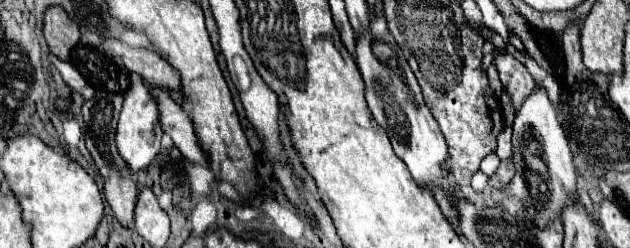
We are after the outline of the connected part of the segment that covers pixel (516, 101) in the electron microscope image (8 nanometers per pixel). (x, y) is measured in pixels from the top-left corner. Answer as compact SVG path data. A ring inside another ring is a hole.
M503 52L495 58L495 64L497 64L497 70L499 70L499 78L501 78L501 84L503 88L511 94L513 98L513 106L519 110L521 106L521 98L525 98L525 94L529 94L529 90L533 90L535 86L535 80L533 76L527 72L527 68L517 62L511 54Z

